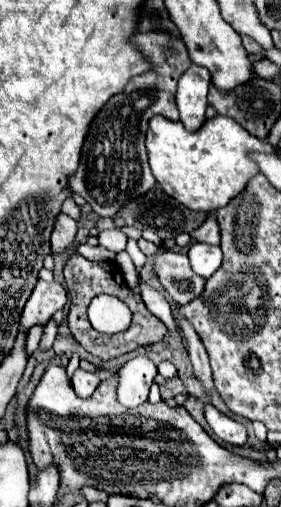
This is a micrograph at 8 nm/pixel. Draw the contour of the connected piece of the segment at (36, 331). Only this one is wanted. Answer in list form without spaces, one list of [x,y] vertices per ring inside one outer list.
[[[36,324],[30,328],[30,336],[28,336],[28,356],[34,354],[34,350],[38,348],[40,344],[40,338],[42,338],[42,332],[44,332],[44,324]]]

